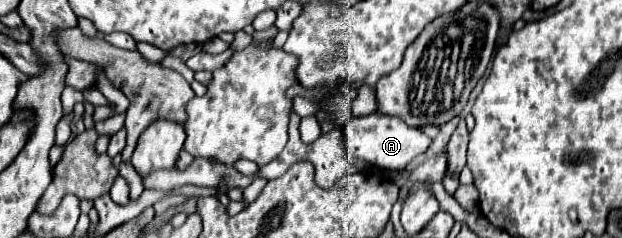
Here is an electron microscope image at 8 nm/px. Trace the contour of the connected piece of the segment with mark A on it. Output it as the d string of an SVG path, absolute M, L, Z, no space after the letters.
M380 112L348 120L342 128L342 134L344 134L346 150L352 156L366 160L366 162L370 162L378 168L384 168L384 170L404 170L406 164L410 160L414 160L418 154L422 154L432 142L418 128L406 126L398 116L386 116L386 114L380 114Z

